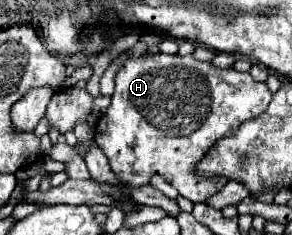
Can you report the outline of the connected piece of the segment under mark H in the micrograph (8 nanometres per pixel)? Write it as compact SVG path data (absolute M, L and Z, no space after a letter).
M152 54L130 58L116 74L112 104L96 122L94 140L104 150L120 186L134 190L150 184L150 178L160 174L180 196L190 202L206 202L220 192L228 180L220 176L194 176L196 160L240 122L262 114L270 100L272 92L268 86L254 82L248 72L216 68L194 56Z

